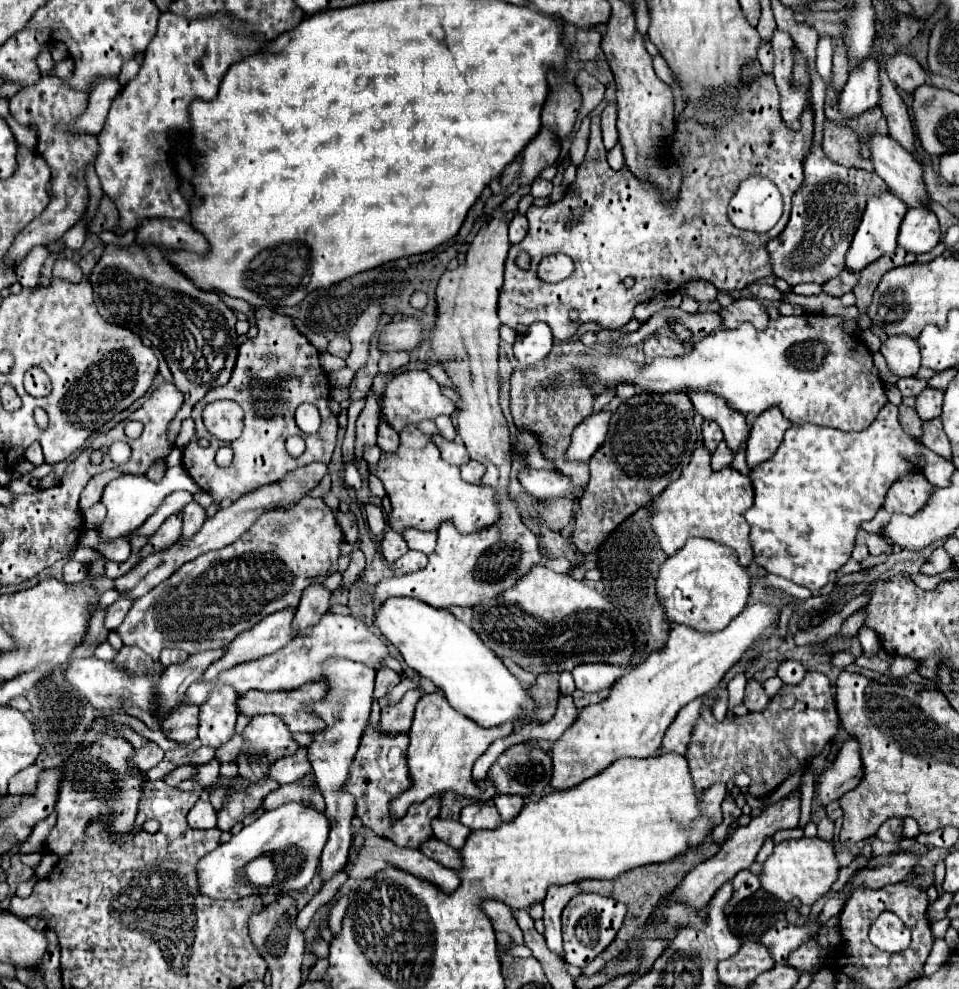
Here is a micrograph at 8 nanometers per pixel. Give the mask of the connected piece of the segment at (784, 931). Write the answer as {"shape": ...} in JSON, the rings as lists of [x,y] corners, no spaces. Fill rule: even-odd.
{"shape":[[[781,920],[779,924],[775,924],[773,928],[769,928],[763,936],[761,936],[761,944],[771,952],[773,960],[777,960],[779,964],[785,964],[787,956],[807,938],[813,938],[819,932],[821,924],[819,922],[811,922],[809,926],[797,928],[793,924],[789,924],[787,920]]]}

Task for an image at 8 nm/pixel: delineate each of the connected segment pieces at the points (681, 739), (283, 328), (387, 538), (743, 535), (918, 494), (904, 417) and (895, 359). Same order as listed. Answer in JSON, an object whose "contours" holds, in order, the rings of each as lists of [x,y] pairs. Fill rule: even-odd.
{"contours":[[[[699,698],[699,700],[693,700],[689,702],[687,706],[683,706],[677,714],[677,718],[673,720],[673,724],[667,728],[665,732],[665,738],[661,742],[661,748],[659,748],[659,754],[669,754],[669,752],[675,752],[675,754],[685,754],[687,752],[687,746],[689,746],[689,740],[691,740],[691,732],[693,732],[693,726],[695,722],[699,720],[699,710],[701,706],[707,704],[707,706],[713,706],[715,704],[715,698]]],[[[259,308],[255,312],[259,334],[253,340],[247,340],[239,346],[239,358],[235,362],[235,372],[223,388],[211,390],[199,404],[193,408],[191,418],[195,420],[195,440],[191,440],[183,450],[183,466],[191,478],[201,486],[203,492],[211,494],[215,502],[225,498],[237,500],[239,496],[253,492],[261,486],[275,484],[287,476],[287,472],[307,466],[311,462],[331,462],[335,440],[337,440],[337,418],[329,410],[329,380],[325,370],[319,364],[317,348],[299,332],[289,316],[281,316],[269,308]],[[231,398],[241,404],[245,410],[245,430],[233,442],[233,462],[227,468],[217,466],[215,452],[221,448],[221,442],[213,440],[209,448],[199,446],[199,438],[211,438],[201,422],[201,410],[207,402]],[[301,404],[313,404],[319,408],[323,424],[317,434],[303,434],[295,424],[295,410]],[[289,436],[301,436],[307,442],[305,454],[291,458],[285,450],[285,440]]],[[[389,528],[389,530],[385,532],[383,540],[381,540],[381,552],[383,552],[385,560],[393,564],[393,562],[395,562],[397,558],[401,558],[407,550],[409,550],[409,548],[407,548],[403,536],[401,536],[399,532],[395,532],[395,530]]],[[[703,446],[693,452],[691,462],[681,472],[681,478],[669,484],[669,488],[659,494],[649,506],[655,510],[651,516],[653,532],[657,534],[659,544],[667,556],[673,556],[685,546],[689,538],[697,536],[733,548],[739,556],[741,566],[747,568],[751,564],[753,552],[749,542],[749,524],[745,520],[745,512],[753,506],[751,480],[731,466],[713,470],[711,452],[707,452]]],[[[907,474],[891,486],[883,508],[889,514],[915,514],[923,504],[927,504],[931,492],[933,486],[923,474]]],[[[901,404],[899,406],[899,422],[901,422],[901,426],[903,426],[903,430],[907,432],[907,434],[911,434],[913,438],[921,438],[921,418],[917,416],[917,412],[915,412],[915,408],[909,408],[909,406],[905,406],[905,404]]],[[[891,336],[881,344],[881,354],[885,356],[889,368],[899,378],[915,376],[919,370],[919,346],[917,340],[909,336]]]]}

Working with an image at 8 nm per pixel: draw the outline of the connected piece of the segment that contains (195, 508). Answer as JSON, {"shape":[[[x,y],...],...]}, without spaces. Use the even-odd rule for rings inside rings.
{"shape":[[[197,502],[187,504],[183,514],[185,516],[183,516],[183,534],[181,536],[189,538],[189,536],[193,536],[203,526],[203,522],[207,520],[207,514],[205,514],[205,508],[199,506]]]}

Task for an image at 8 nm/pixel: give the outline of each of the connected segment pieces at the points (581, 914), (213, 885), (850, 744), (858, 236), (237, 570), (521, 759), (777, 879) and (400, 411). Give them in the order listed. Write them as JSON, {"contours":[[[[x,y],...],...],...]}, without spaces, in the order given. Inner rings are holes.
{"contours":[[[[581,892],[569,900],[563,910],[563,950],[565,962],[571,966],[585,968],[593,958],[597,958],[617,936],[623,920],[627,914],[627,906],[617,900]]],[[[283,804],[277,810],[265,812],[261,818],[257,818],[255,822],[251,822],[249,826],[245,826],[239,834],[231,836],[229,842],[221,844],[219,848],[215,848],[213,852],[209,852],[207,856],[203,856],[197,864],[197,880],[199,880],[199,892],[207,894],[207,898],[213,900],[239,900],[251,894],[277,894],[279,888],[277,886],[269,886],[269,888],[259,888],[253,886],[247,876],[245,876],[245,866],[259,858],[259,856],[269,856],[275,854],[277,850],[287,850],[287,848],[297,848],[303,856],[303,864],[299,866],[297,874],[293,876],[293,890],[301,890],[305,888],[313,876],[315,876],[315,868],[319,864],[319,856],[321,850],[327,842],[327,834],[329,834],[329,820],[325,814],[317,812],[313,806],[303,806],[303,804]]],[[[847,736],[831,768],[821,776],[817,800],[821,804],[839,800],[843,792],[849,792],[851,788],[859,786],[861,778],[863,778],[863,766],[859,760],[859,742],[853,736]]],[[[883,192],[881,196],[869,198],[867,208],[865,208],[865,214],[863,214],[863,220],[861,220],[861,224],[859,224],[855,236],[853,236],[851,248],[847,250],[845,268],[859,274],[859,272],[861,272],[865,266],[869,266],[871,262],[879,260],[879,258],[885,256],[885,254],[895,252],[895,248],[897,248],[899,224],[901,224],[901,220],[903,220],[905,212],[907,212],[907,204],[903,204],[899,198],[895,198],[893,192]]],[[[305,496],[303,500],[297,500],[297,504],[291,504],[287,508],[269,510],[261,514],[237,542],[183,564],[173,576],[169,576],[149,594],[135,600],[123,624],[115,628],[115,632],[125,646],[137,646],[145,650],[153,660],[159,660],[159,652],[163,648],[177,648],[185,650],[187,654],[225,648],[235,640],[239,632],[245,632],[247,628],[259,624],[263,616],[281,612],[283,608],[297,608],[307,586],[323,582],[337,570],[343,542],[345,536],[341,532],[341,526],[337,524],[333,510],[323,502],[323,498]],[[277,526],[283,528],[281,534],[275,530]]],[[[529,744],[507,748],[489,770],[499,794],[539,794],[551,780],[551,756]]],[[[799,838],[799,840],[783,840],[775,846],[773,854],[763,864],[763,874],[759,876],[761,888],[769,894],[781,898],[783,902],[791,902],[799,898],[805,906],[811,906],[819,896],[827,894],[831,884],[839,876],[839,862],[835,858],[835,850],[829,842],[821,838]]],[[[405,370],[405,372],[393,376],[385,386],[381,410],[383,410],[385,420],[397,432],[401,432],[401,428],[405,424],[413,424],[413,422],[421,422],[421,420],[435,420],[441,414],[455,416],[455,404],[441,394],[439,384],[425,370]]]]}

